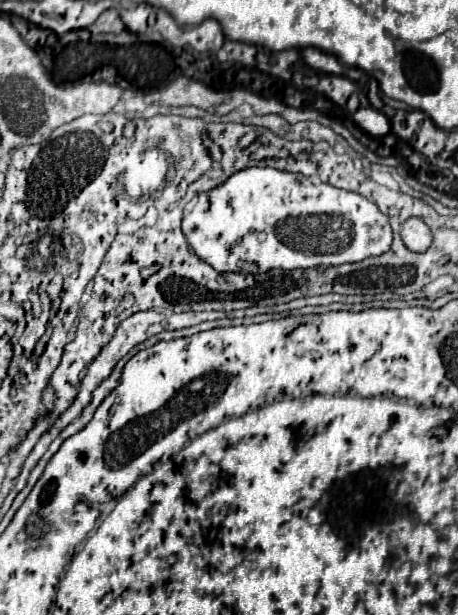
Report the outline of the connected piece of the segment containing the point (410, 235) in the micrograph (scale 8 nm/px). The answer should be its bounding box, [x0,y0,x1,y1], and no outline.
[400,218,432,252]

